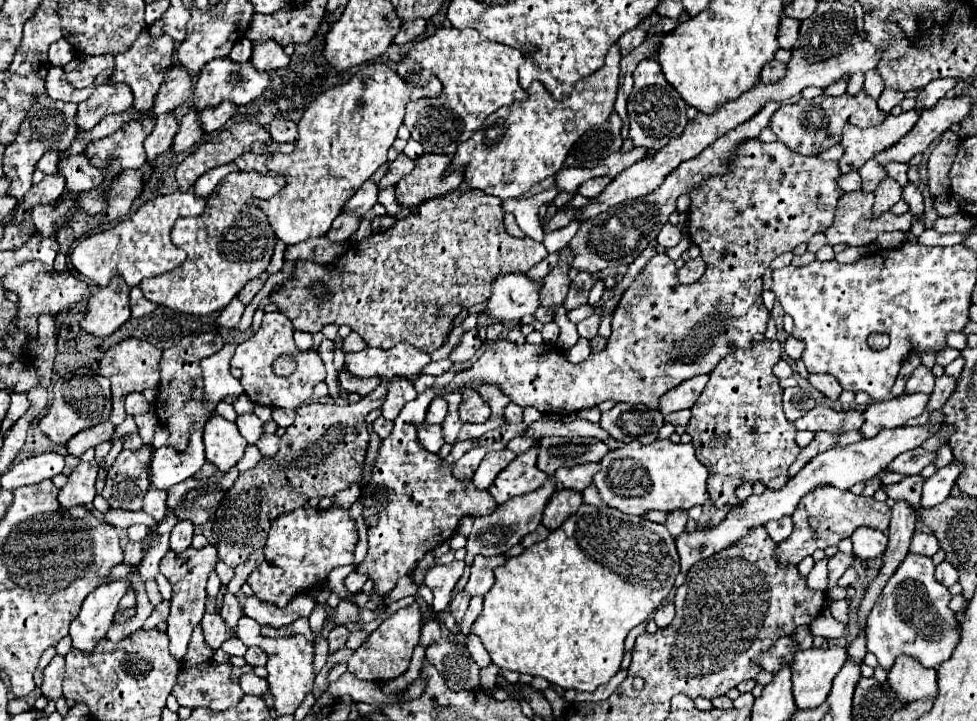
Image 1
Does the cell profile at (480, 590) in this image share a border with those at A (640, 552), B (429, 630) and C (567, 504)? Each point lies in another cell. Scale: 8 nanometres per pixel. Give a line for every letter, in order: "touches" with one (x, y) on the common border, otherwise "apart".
A: touches (493, 577)
B: apart
C: apart

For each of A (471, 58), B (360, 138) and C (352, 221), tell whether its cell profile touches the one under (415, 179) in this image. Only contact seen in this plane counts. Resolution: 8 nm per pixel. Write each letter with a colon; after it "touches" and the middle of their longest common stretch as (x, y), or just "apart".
A: touches (438, 153)
B: apart
C: apart

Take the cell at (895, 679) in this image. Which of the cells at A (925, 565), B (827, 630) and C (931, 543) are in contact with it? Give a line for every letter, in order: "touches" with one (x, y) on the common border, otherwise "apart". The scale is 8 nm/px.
A: touches (914, 660)
B: apart
C: apart

